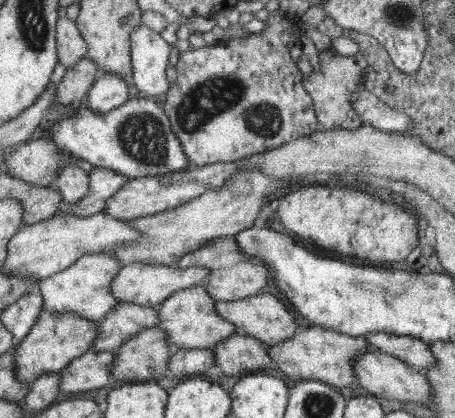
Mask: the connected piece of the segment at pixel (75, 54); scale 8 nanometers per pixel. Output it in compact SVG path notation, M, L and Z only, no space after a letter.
M68 17L58 21L57 38L58 57L66 69L78 64L89 51L89 45L78 30L76 21L70 21Z

